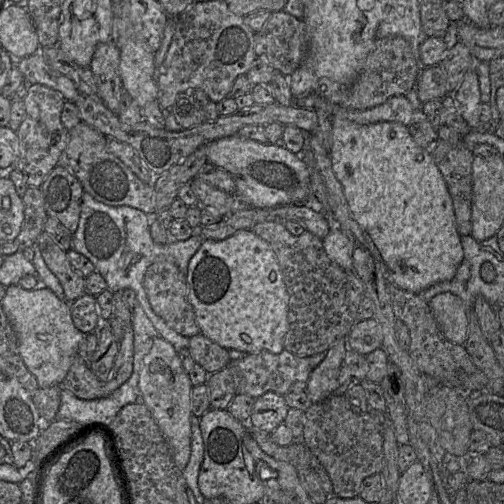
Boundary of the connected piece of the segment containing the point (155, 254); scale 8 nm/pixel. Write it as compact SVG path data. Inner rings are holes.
M88 192L83 193L79 224L73 234L72 249L87 257L107 283L112 292L130 288L159 335L170 342L178 352L189 348L189 339L170 328L152 309L143 287L147 268L155 260L168 260L186 274L191 258L206 240L199 232L185 241L172 240L165 244L155 243L150 233L152 217L130 206L109 206L94 199Z

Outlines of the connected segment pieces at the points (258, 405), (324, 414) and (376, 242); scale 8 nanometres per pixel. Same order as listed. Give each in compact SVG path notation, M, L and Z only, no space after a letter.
M268 391L255 399L248 426L272 433L284 423L288 409L284 396Z
M331 395L323 401L312 403L305 414L301 441L327 472L333 493L341 498L358 496L362 481L381 473L383 468L383 437L370 413L356 414L345 395Z
M333 118L332 138L333 171L343 186L349 208L370 251L386 268L387 279L415 294L436 283L452 280L464 252L452 199L432 155L415 142L406 125L395 121L359 124L345 118Z

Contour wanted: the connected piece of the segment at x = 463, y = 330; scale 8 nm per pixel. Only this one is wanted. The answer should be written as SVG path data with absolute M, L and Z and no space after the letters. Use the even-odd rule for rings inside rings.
M443 292L434 296L428 303L447 340L456 345L465 344L468 333L468 316L463 301L450 292Z

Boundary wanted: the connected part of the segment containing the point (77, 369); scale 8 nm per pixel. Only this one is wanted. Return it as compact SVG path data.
M76 355L61 389L70 391L80 399L94 400L104 397L104 384L92 373L83 359Z

